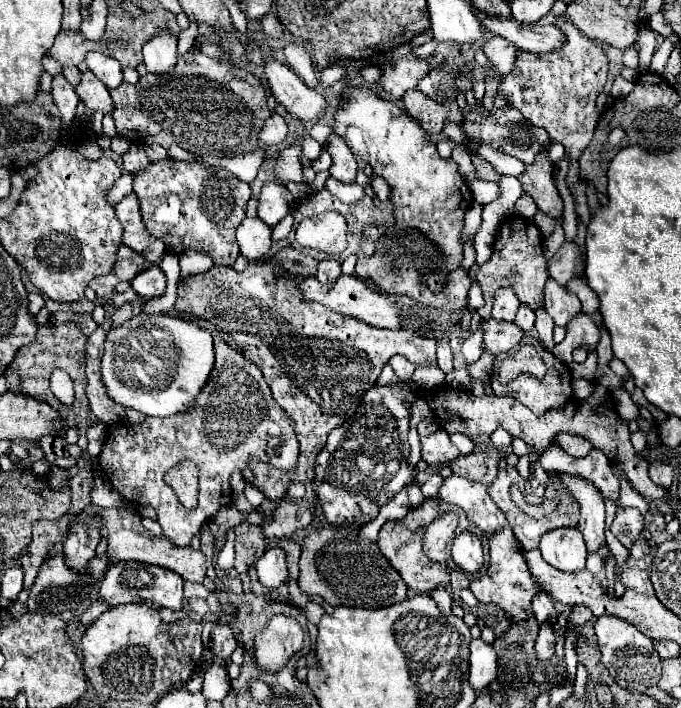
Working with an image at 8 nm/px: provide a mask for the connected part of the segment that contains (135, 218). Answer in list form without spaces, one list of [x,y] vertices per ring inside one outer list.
[[[134,193],[126,195],[120,203],[116,203],[114,207],[116,219],[122,225],[122,243],[128,245],[130,249],[134,249],[136,253],[144,255],[144,259],[148,263],[160,263],[162,255],[166,253],[162,241],[154,239],[146,227],[142,225],[142,215],[138,209],[138,199],[134,197]]]

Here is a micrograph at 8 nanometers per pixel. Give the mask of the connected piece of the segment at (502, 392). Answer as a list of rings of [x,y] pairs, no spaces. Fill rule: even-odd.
[[[568,369],[568,391],[560,389],[560,379],[556,379],[558,375],[552,375],[552,381],[538,381],[534,377],[526,377],[520,375],[516,377],[510,385],[500,385],[498,377],[490,377],[490,387],[494,391],[494,395],[498,397],[514,397],[518,399],[522,405],[526,405],[534,415],[542,417],[546,411],[552,409],[562,409],[568,399],[572,399],[572,377],[570,377],[570,369]]]

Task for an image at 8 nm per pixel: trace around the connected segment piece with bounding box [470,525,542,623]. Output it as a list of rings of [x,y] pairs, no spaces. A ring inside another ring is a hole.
[[[506,525],[506,529],[500,529],[498,533],[494,533],[490,537],[490,565],[488,571],[470,583],[470,591],[474,593],[474,597],[480,603],[492,603],[496,607],[500,607],[510,619],[512,623],[520,623],[526,621],[528,617],[532,617],[532,599],[542,591],[540,583],[532,577],[528,563],[524,559],[522,547],[514,537],[514,531],[510,529],[510,525]]]

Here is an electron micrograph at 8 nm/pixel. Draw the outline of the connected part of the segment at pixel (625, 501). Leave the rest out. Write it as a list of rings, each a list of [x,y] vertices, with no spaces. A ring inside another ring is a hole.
[[[616,473],[616,477],[620,481],[620,503],[622,503],[622,507],[638,508],[644,516],[648,511],[648,501],[630,485],[630,481],[624,475]]]

